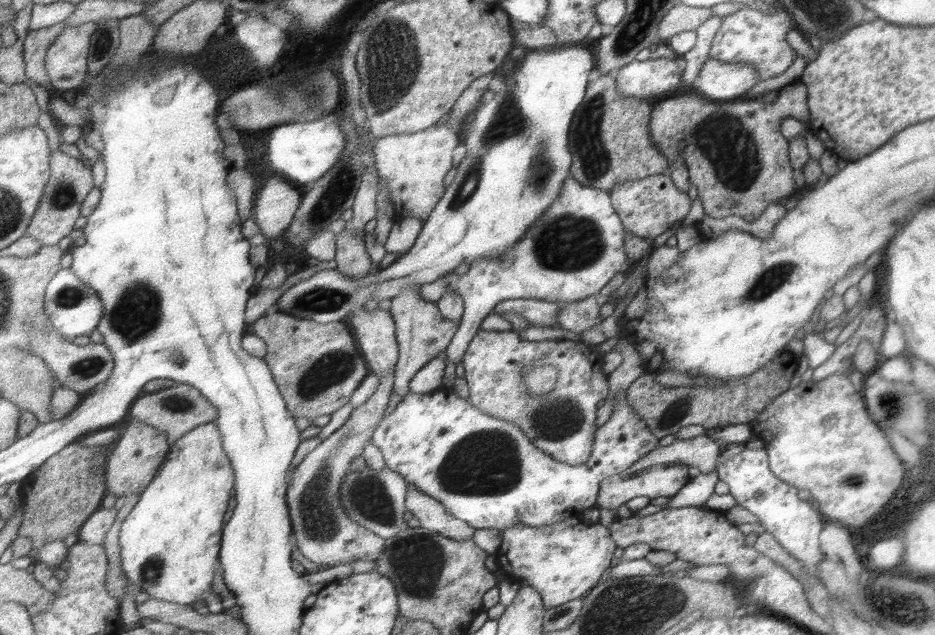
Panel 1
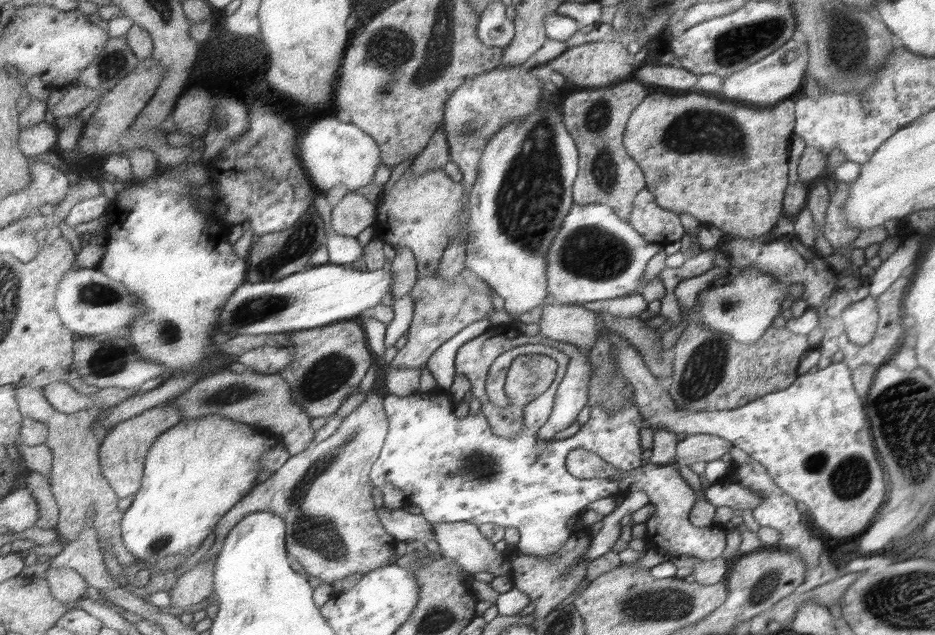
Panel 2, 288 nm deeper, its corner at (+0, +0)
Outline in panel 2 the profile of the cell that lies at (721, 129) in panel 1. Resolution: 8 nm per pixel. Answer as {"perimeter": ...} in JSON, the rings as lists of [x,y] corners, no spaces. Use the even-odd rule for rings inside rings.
{"perimeter":[[[651,94],[633,114],[629,128],[625,132],[625,146],[629,148],[629,154],[641,164],[641,168],[647,174],[647,188],[655,194],[655,204],[661,208],[667,208],[675,214],[687,212],[693,218],[699,220],[699,224],[709,224],[709,226],[717,226],[725,232],[725,236],[729,234],[737,234],[743,238],[763,238],[769,232],[773,232],[777,218],[783,214],[783,198],[785,198],[785,190],[787,190],[787,144],[793,136],[795,130],[795,100],[785,98],[773,106],[761,108],[761,110],[751,110],[751,108],[743,108],[743,106],[733,106],[729,102],[719,102],[715,98],[705,98],[699,94],[683,94],[683,96],[667,96],[667,94]]]}

